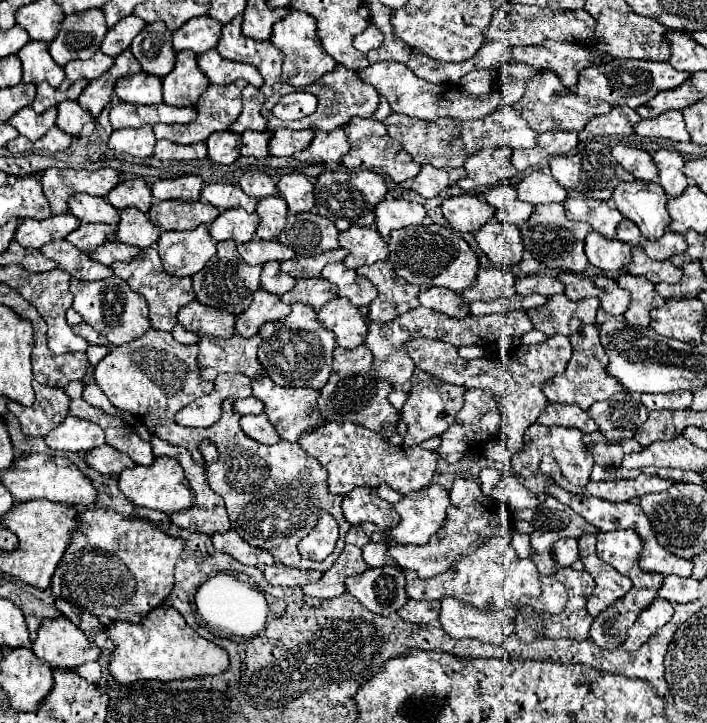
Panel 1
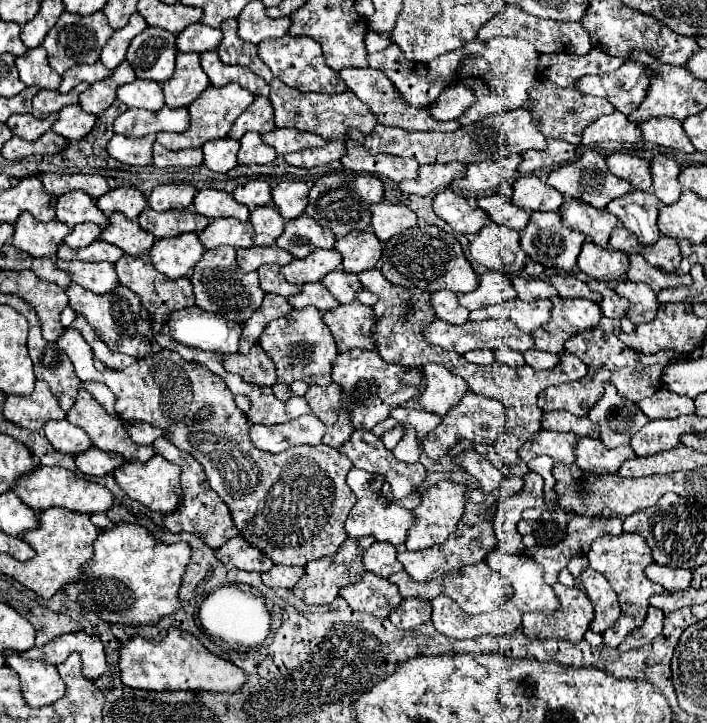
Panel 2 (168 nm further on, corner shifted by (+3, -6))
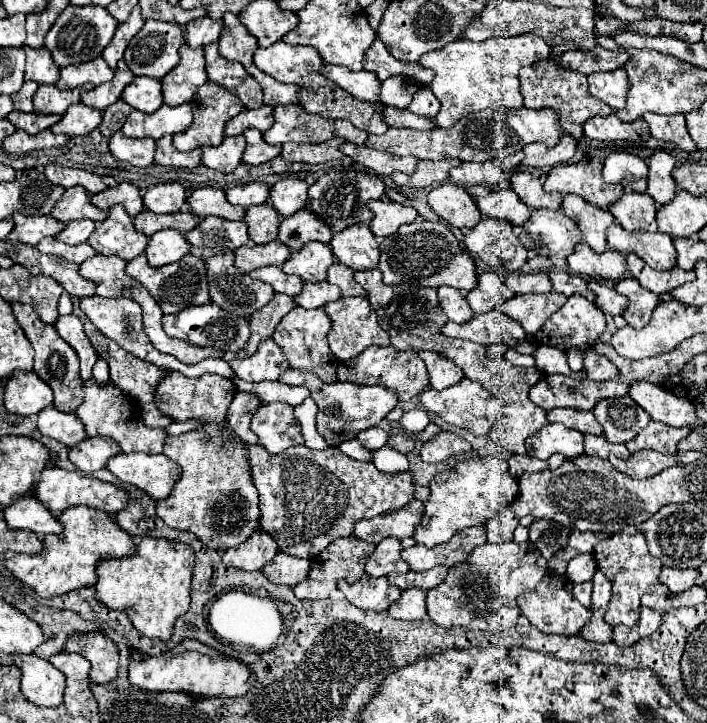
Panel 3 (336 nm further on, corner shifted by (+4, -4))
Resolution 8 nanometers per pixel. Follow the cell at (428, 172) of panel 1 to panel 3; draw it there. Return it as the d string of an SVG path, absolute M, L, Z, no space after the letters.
M419 160L417 168L411 176L399 176L399 182L395 180L395 184L399 186L411 186L411 188L427 188L427 186L435 186L441 184L449 178L449 170L453 166L459 166L461 160L443 160L443 162L427 162L427 160Z

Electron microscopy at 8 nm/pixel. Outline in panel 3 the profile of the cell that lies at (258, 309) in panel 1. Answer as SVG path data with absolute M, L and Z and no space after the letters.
M275 294L269 304L265 304L261 310L257 310L257 312L251 316L251 338L249 338L247 346L245 346L241 352L237 352L237 354L227 354L227 356L223 356L223 358L229 362L229 360L233 360L233 358L247 358L247 356L255 354L259 342L271 338L273 332L275 332L275 326L277 326L277 324L281 322L281 318L283 318L289 310L293 310L295 306L297 306L297 304L295 304L295 300L293 300L291 296L287 296L287 294Z

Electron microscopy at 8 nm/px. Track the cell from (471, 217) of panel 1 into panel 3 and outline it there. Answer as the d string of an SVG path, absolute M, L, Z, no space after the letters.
M441 184L427 194L427 204L447 224L455 228L473 228L481 220L481 212L471 196L457 184Z

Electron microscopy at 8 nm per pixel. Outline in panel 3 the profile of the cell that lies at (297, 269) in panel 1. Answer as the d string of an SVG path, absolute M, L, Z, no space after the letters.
M309 242L299 252L281 266L285 274L295 274L303 282L323 282L327 280L327 270L335 262L329 244Z

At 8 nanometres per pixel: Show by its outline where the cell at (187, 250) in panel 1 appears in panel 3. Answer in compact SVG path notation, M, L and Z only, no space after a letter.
M163 230L163 232L155 232L149 238L145 256L151 266L165 266L181 260L185 254L189 254L189 248L191 244L185 240L181 232Z

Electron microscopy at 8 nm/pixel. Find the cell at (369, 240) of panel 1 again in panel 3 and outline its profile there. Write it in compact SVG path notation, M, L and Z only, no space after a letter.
M355 224L337 232L329 246L339 262L353 270L371 270L379 264L379 244L367 224Z

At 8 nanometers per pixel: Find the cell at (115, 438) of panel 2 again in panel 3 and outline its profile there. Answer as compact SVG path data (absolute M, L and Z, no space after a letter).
M95 378L85 384L85 400L75 410L77 418L85 424L87 436L109 436L117 440L119 448L123 452L145 452L145 454L159 454L163 450L167 432L165 428L147 428L143 424L141 412L131 400L131 396L123 394L115 384L109 382L97 382Z

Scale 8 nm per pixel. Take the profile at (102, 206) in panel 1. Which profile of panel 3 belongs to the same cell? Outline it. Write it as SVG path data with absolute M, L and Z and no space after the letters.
M73 186L69 190L65 190L65 194L59 198L59 202L53 206L53 212L51 216L57 218L59 222L67 224L71 220L81 220L81 218L89 218L93 222L101 222L105 220L105 212L95 208L91 202L89 202L89 194L85 188L81 186Z

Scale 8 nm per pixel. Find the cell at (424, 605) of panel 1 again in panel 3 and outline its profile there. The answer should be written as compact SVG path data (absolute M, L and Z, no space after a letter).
M421 588L403 590L401 598L395 604L391 604L389 614L399 620L421 620L427 614L425 592Z

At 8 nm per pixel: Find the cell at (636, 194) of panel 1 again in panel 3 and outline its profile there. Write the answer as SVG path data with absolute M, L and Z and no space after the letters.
M629 192L625 194L619 202L615 202L609 212L615 216L615 220L629 232L633 230L647 230L647 232L655 232L657 230L657 222L655 222L655 202L653 198L643 192Z

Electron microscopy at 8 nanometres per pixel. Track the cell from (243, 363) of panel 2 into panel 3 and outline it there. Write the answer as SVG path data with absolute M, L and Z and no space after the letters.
M265 340L263 344L259 344L259 350L253 356L243 360L231 360L229 364L239 378L249 382L279 380L279 376L289 370L287 358L273 340Z

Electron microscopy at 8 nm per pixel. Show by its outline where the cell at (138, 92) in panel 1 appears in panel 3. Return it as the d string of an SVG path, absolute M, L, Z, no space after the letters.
M135 78L121 96L131 108L141 110L145 114L155 112L163 106L163 94L161 94L161 80L155 78Z

